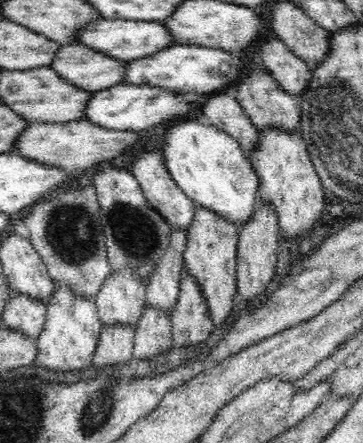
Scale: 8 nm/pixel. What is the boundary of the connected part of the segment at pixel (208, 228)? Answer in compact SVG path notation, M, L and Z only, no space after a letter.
M196 205L196 214L191 225L188 225L187 245L184 259L185 269L200 286L208 304L210 317L217 327L227 325L231 309L238 298L237 286L237 242L239 241L237 226L223 216L205 206Z

